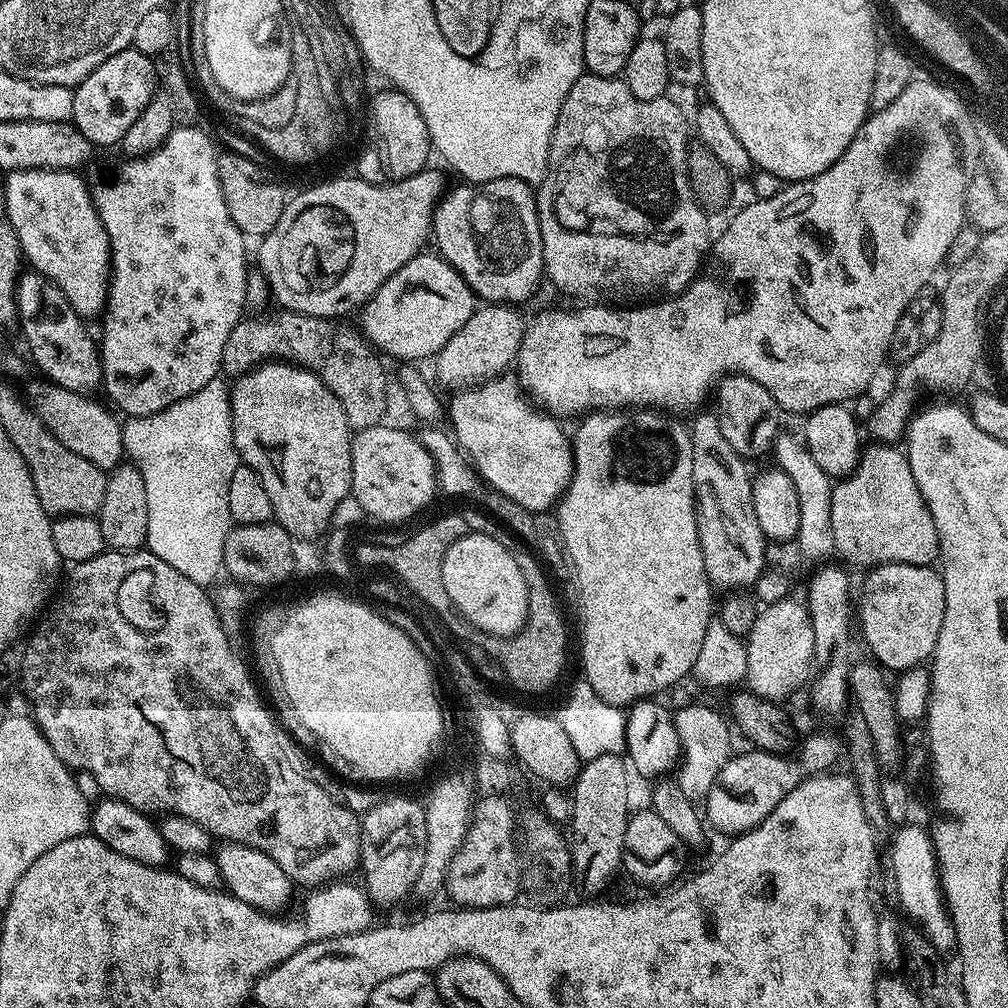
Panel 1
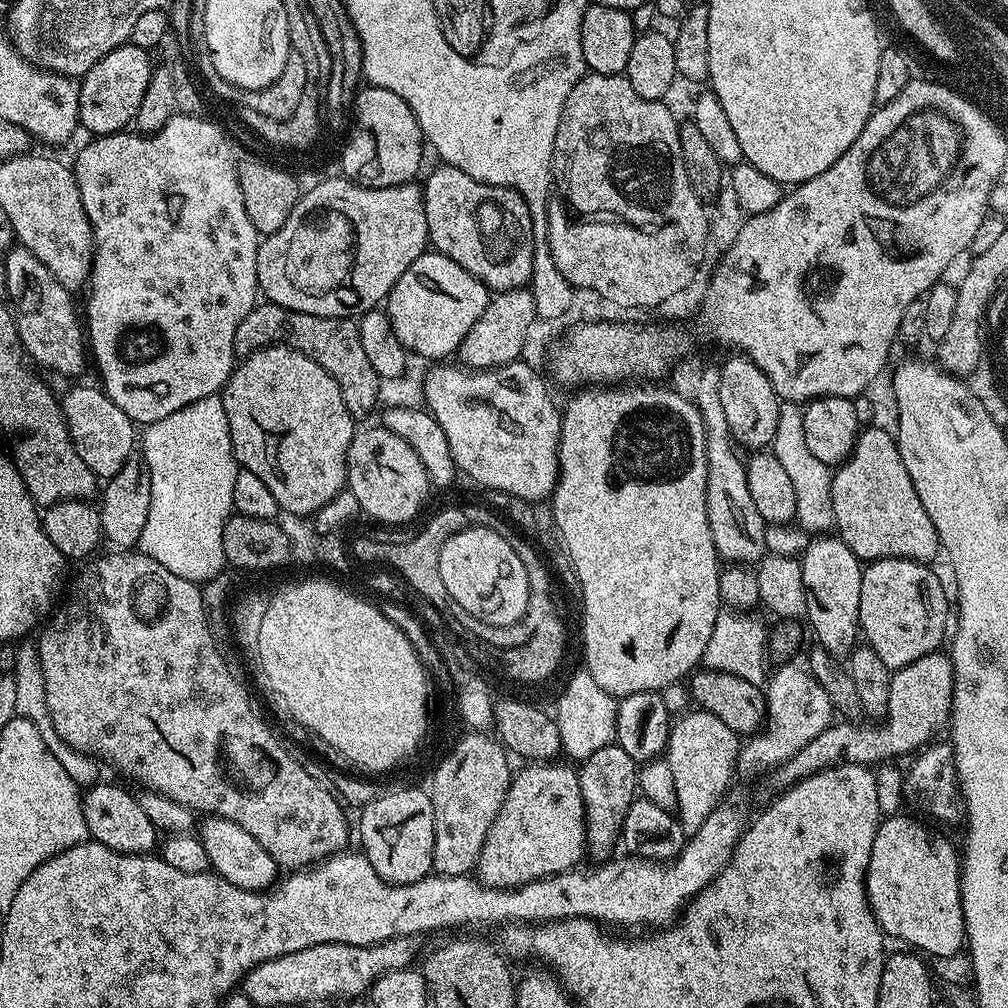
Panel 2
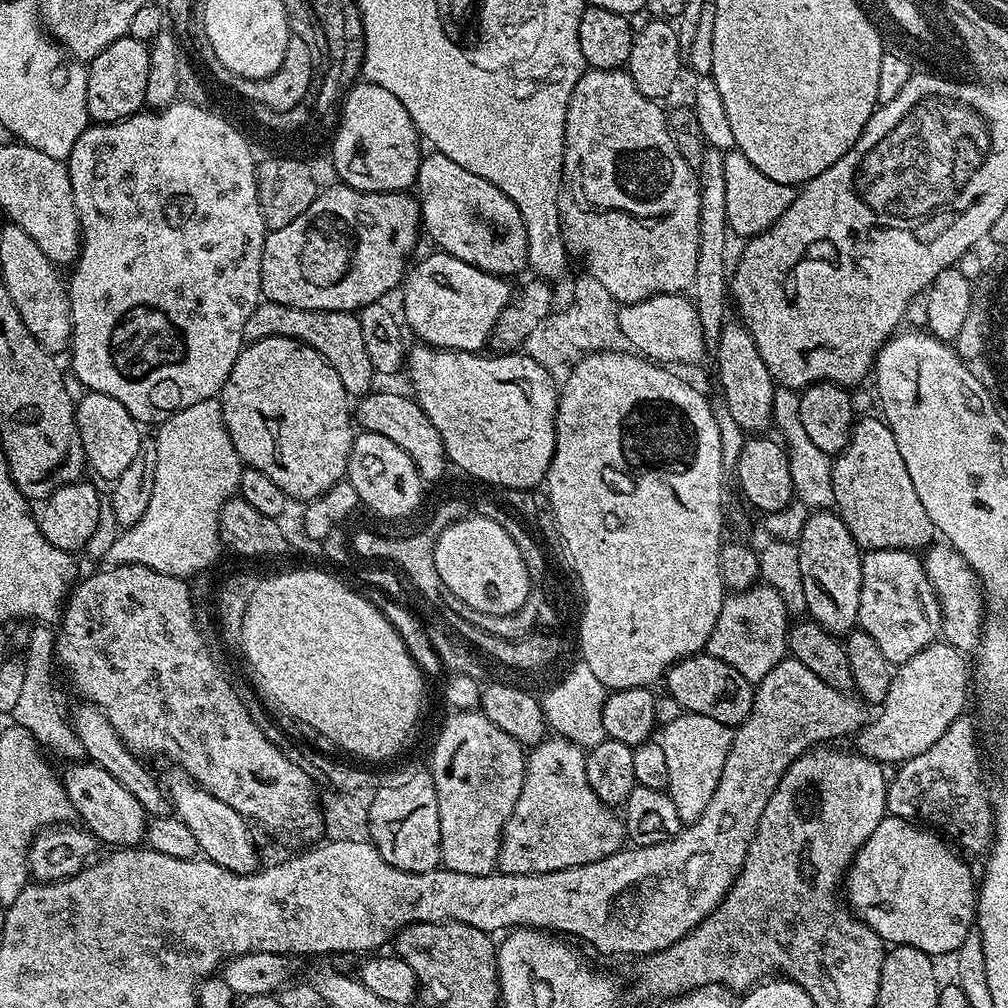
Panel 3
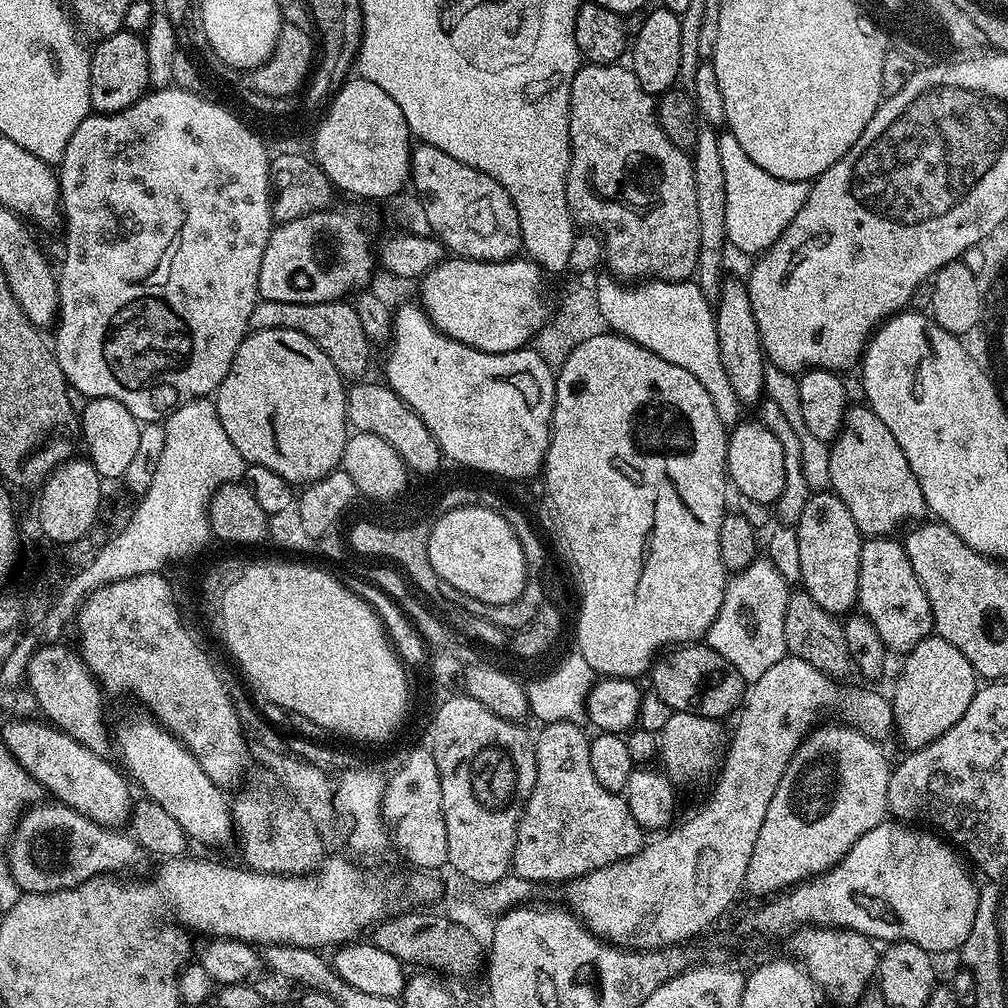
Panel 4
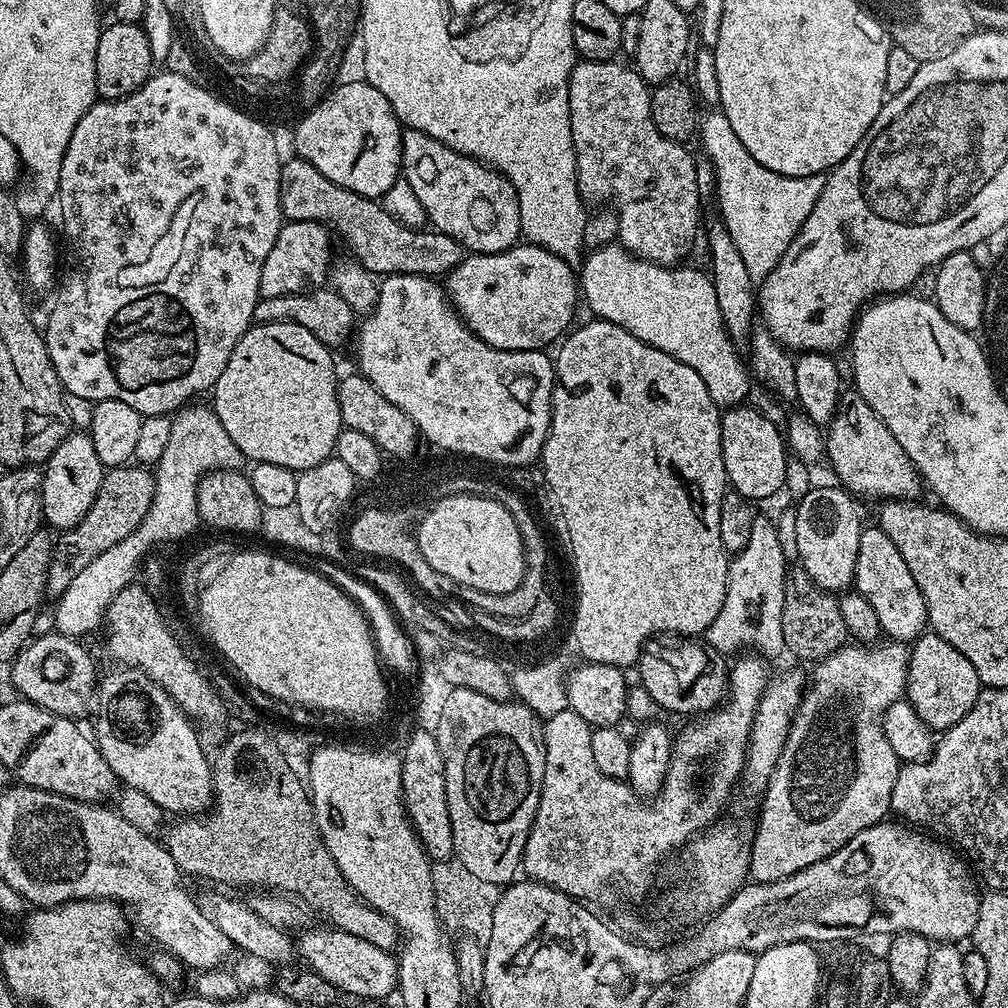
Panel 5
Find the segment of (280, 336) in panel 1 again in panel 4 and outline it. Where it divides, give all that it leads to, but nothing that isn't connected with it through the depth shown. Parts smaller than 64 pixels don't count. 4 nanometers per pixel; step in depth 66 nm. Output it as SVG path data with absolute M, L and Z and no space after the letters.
M347 299L330 302L270 302L260 300L254 306L254 314L250 314L249 329L274 330L275 328L293 328L306 338L310 338L334 362L334 366L345 378L360 378L372 360L373 345L366 330L362 330L362 318L358 318L355 303Z

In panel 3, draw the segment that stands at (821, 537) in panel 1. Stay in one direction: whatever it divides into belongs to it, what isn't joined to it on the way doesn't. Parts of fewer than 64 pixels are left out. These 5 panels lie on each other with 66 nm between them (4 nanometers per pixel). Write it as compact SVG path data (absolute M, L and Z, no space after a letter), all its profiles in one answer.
M777 387L772 407L772 421L780 430L784 451L790 462L790 478L795 499L805 504L809 510L828 510L834 505L834 478L832 477L833 457L827 456L808 437L800 412L800 392L794 388Z

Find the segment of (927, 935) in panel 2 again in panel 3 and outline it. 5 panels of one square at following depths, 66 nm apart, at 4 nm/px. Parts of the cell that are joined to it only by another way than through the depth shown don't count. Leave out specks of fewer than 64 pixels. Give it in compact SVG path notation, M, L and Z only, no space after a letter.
M885 815L884 820L878 822L878 830L874 830L856 851L855 861L848 869L846 900L852 911L889 945L914 946L914 950L922 950L933 958L957 953L976 923L978 884L975 879L972 881L972 872L963 860L965 857L955 856L947 846L943 835L919 823Z

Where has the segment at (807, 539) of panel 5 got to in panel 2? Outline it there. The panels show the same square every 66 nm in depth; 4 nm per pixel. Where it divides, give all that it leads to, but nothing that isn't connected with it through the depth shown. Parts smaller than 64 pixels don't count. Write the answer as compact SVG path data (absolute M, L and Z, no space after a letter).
M836 534L813 535L799 557L799 562L802 586L805 588L806 621L808 620L813 634L816 635L815 643L836 658L847 657L858 644L858 598L862 594L862 562L853 554L850 546L846 546L846 542L842 542Z

